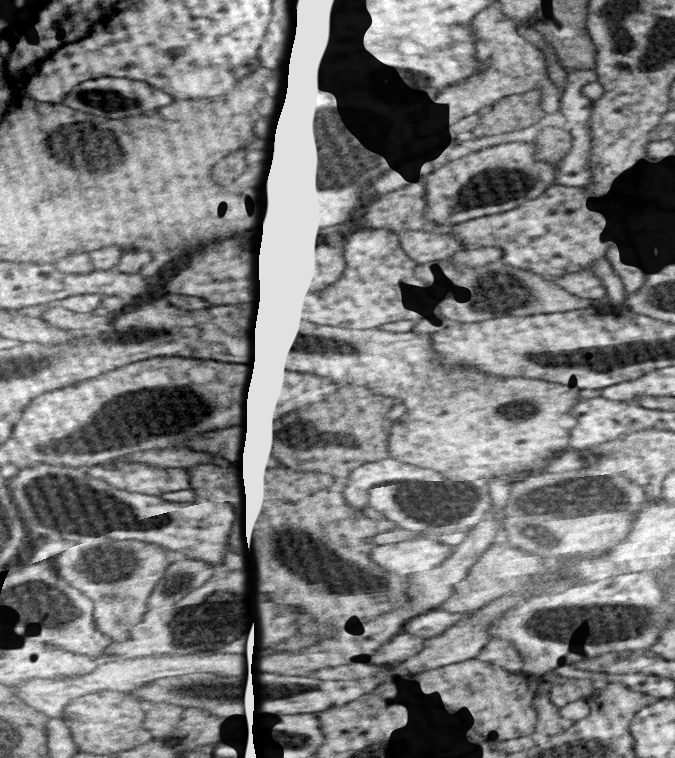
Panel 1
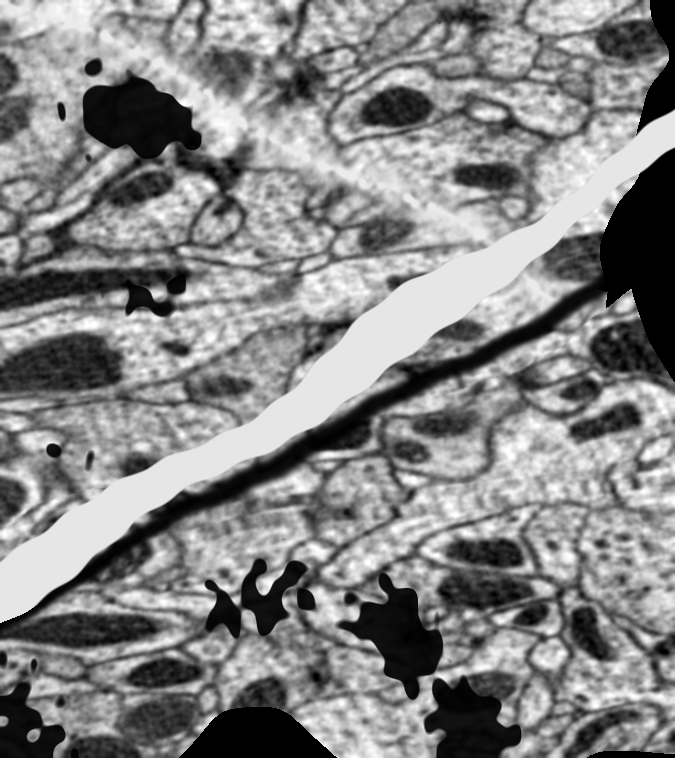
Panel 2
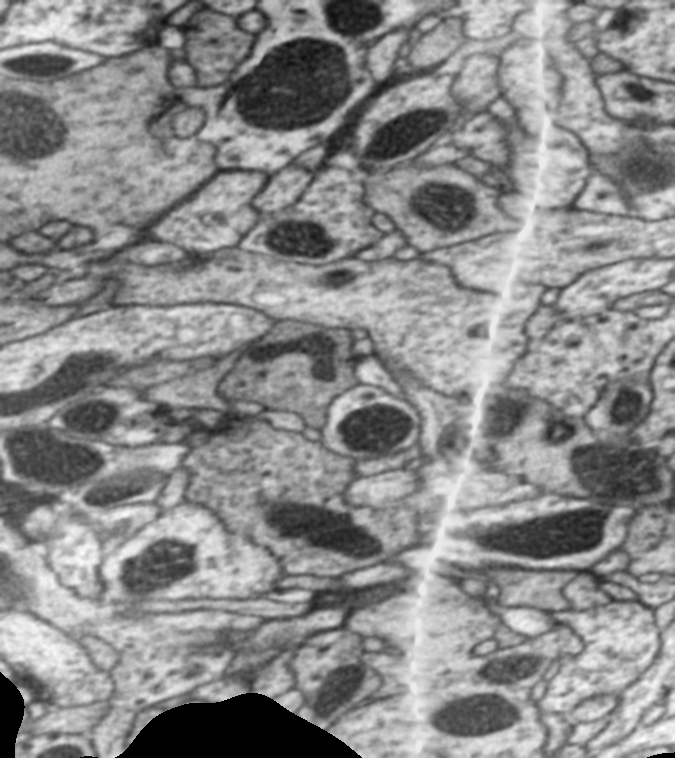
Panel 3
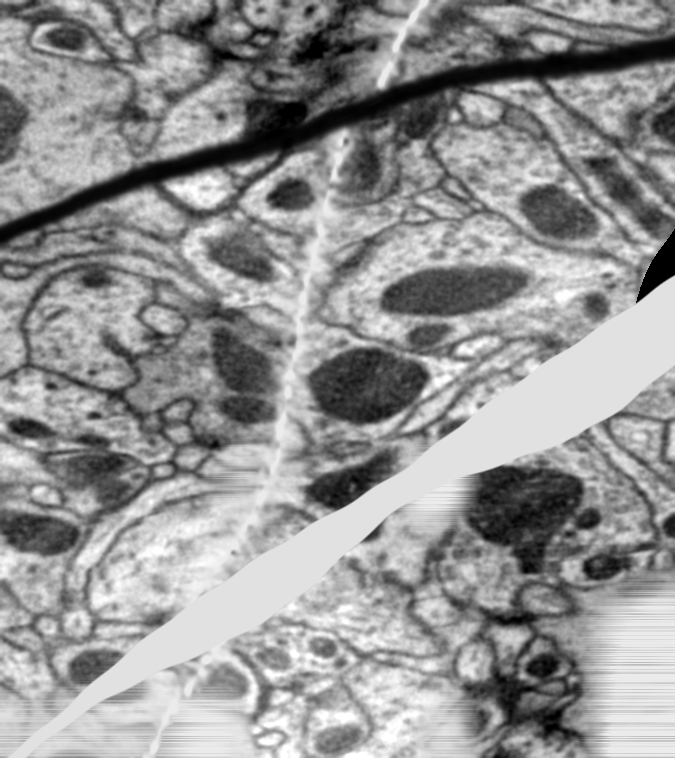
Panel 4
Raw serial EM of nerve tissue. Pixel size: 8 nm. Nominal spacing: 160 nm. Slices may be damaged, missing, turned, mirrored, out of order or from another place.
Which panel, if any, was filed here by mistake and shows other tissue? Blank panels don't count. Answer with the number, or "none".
none

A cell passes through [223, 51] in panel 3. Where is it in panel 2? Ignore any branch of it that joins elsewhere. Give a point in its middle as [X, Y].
[153, 33]

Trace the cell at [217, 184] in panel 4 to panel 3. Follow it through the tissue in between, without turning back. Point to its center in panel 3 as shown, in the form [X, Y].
[215, 220]

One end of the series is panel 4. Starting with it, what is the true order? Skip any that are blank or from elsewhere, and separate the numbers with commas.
4, 3, 1, 2

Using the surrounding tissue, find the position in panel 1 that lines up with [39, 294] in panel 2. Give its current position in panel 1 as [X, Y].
[127, 345]

